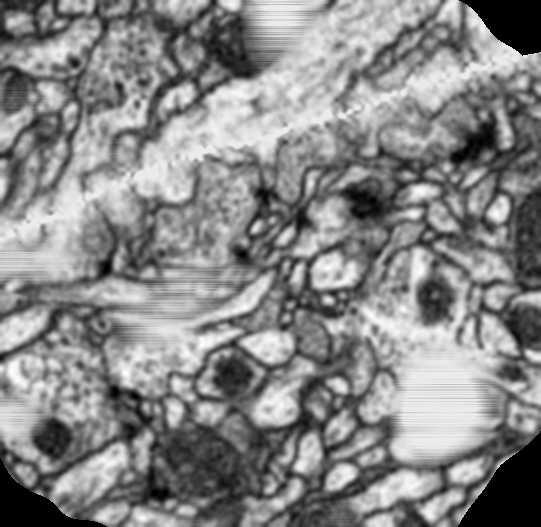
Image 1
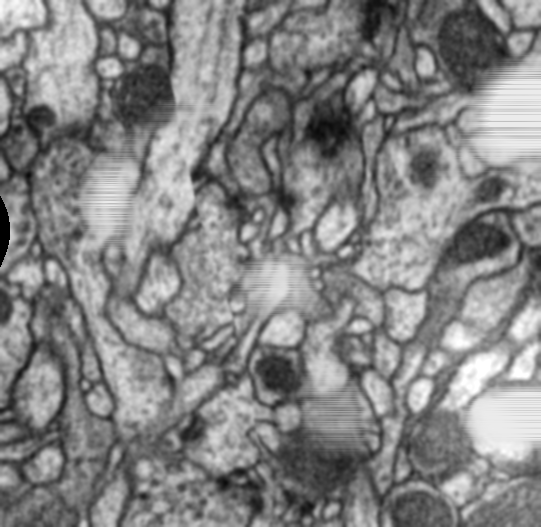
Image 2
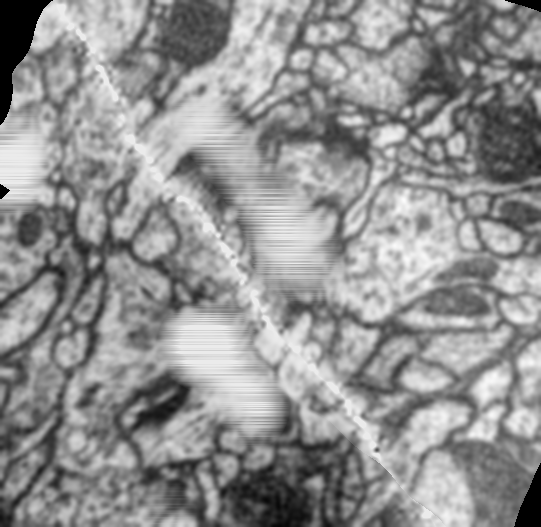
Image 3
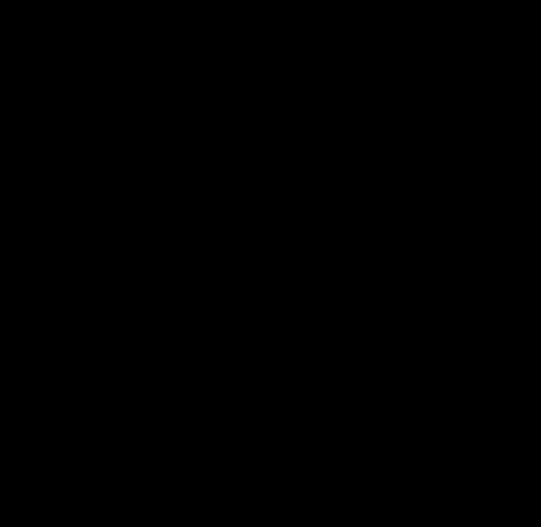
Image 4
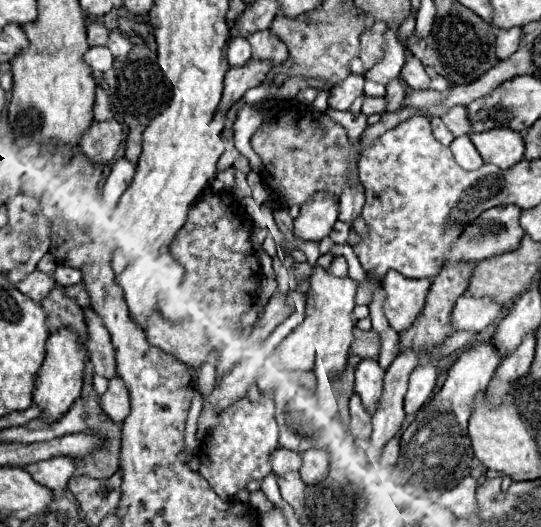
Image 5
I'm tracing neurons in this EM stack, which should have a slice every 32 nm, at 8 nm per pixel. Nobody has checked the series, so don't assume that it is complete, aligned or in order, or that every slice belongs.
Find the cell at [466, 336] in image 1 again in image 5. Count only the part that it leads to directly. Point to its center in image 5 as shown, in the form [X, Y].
[463, 149]

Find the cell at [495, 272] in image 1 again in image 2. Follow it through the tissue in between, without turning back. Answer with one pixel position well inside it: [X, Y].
[444, 111]

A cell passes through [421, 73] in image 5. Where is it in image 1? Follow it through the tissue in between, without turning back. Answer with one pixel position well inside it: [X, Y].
[499, 211]

